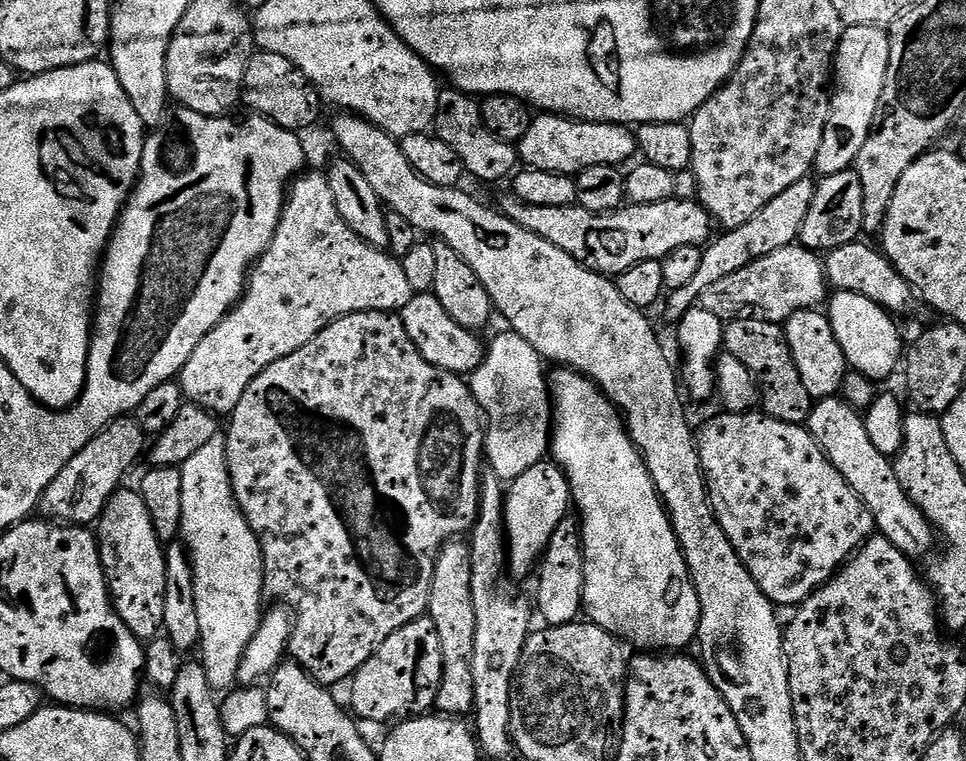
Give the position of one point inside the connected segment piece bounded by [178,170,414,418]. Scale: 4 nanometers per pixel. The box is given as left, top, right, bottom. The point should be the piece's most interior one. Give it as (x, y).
(316, 270)

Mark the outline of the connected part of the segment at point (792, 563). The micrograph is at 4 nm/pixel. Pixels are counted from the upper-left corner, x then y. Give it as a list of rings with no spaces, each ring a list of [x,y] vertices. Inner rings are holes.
[[[724,410],[721,413],[721,416],[710,417],[701,428],[698,428],[696,436],[696,448],[700,451],[700,465],[704,471],[704,484],[708,487],[708,501],[712,503],[712,509],[726,538],[734,546],[734,550],[740,556],[740,561],[746,566],[746,570],[752,575],[754,582],[762,590],[762,594],[766,594],[766,598],[776,606],[781,606],[780,604],[799,606],[806,598],[813,596],[823,584],[828,583],[848,563],[850,557],[874,535],[876,532],[874,518],[866,502],[862,502],[862,498],[848,485],[846,478],[838,474],[838,470],[829,462],[820,443],[812,437],[805,425],[775,420],[773,416],[760,410],[750,412]]]

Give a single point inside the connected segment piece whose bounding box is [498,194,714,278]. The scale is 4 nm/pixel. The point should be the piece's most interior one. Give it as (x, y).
(609, 243)

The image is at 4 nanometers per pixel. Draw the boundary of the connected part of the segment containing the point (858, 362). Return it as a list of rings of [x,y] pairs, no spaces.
[[[840,290],[835,295],[827,301],[829,304],[828,308],[826,307],[826,315],[834,326],[834,338],[838,338],[842,354],[846,354],[849,369],[866,374],[866,378],[877,382],[883,382],[887,376],[894,375],[896,367],[899,364],[901,367],[902,357],[906,352],[906,340],[904,344],[899,326],[892,321],[895,320],[893,313],[862,294]]]

